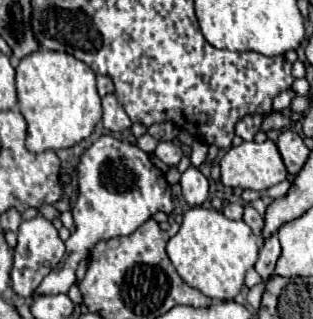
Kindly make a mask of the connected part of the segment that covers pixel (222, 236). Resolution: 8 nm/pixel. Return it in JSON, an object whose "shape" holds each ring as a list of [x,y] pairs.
{"shape":[[[195,206],[183,214],[179,232],[167,244],[167,254],[189,286],[215,300],[233,300],[243,288],[245,272],[257,262],[257,236],[243,220],[229,220],[215,208]]]}

